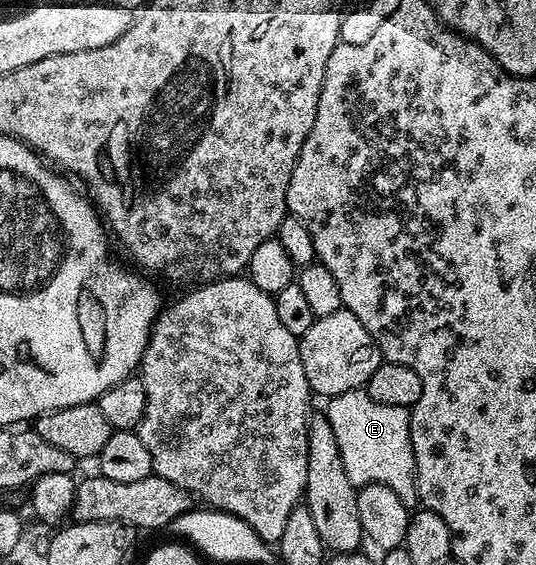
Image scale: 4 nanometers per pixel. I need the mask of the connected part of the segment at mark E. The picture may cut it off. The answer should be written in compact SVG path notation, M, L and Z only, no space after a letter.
M365 388L344 391L344 395L336 395L325 402L324 415L328 423L332 423L332 432L336 435L336 447L340 447L340 459L344 459L344 471L348 471L348 479L356 487L363 485L383 485L400 495L400 503L407 507L419 504L416 487L416 463L412 451L412 435L410 434L410 409L392 407L388 403L376 403L365 391Z

